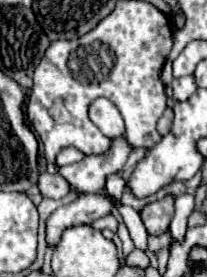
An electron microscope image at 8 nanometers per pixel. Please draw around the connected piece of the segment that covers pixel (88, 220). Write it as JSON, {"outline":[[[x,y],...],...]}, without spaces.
{"outline":[[[80,194],[68,206],[58,208],[46,222],[46,244],[56,246],[68,226],[92,224],[106,216],[112,208],[112,198],[100,198],[98,194]]]}

